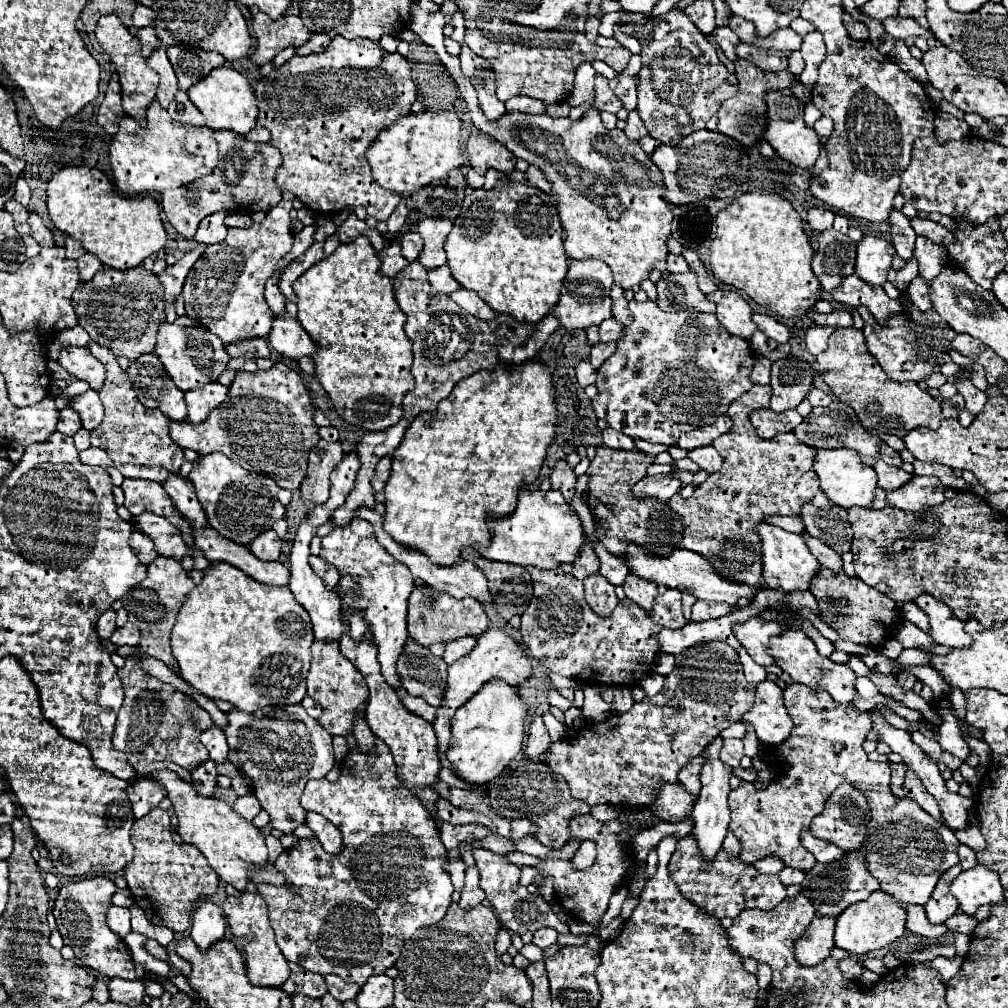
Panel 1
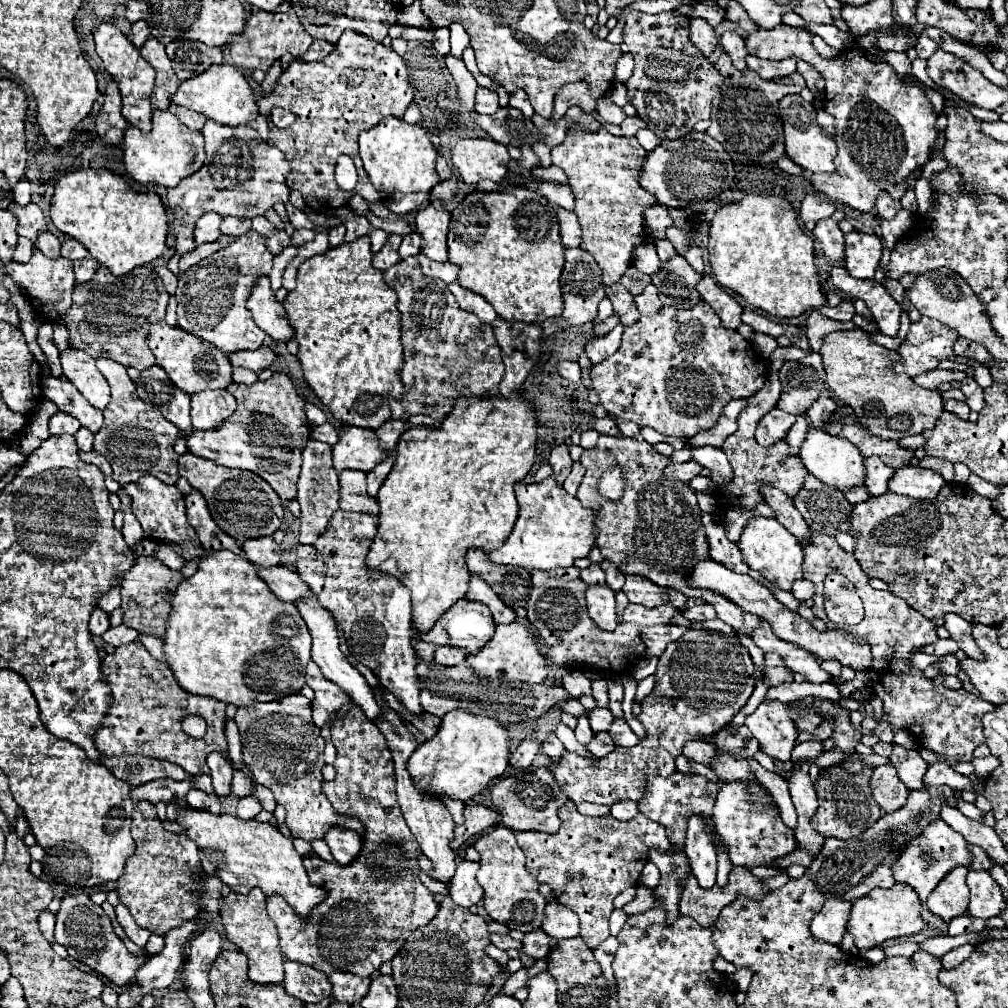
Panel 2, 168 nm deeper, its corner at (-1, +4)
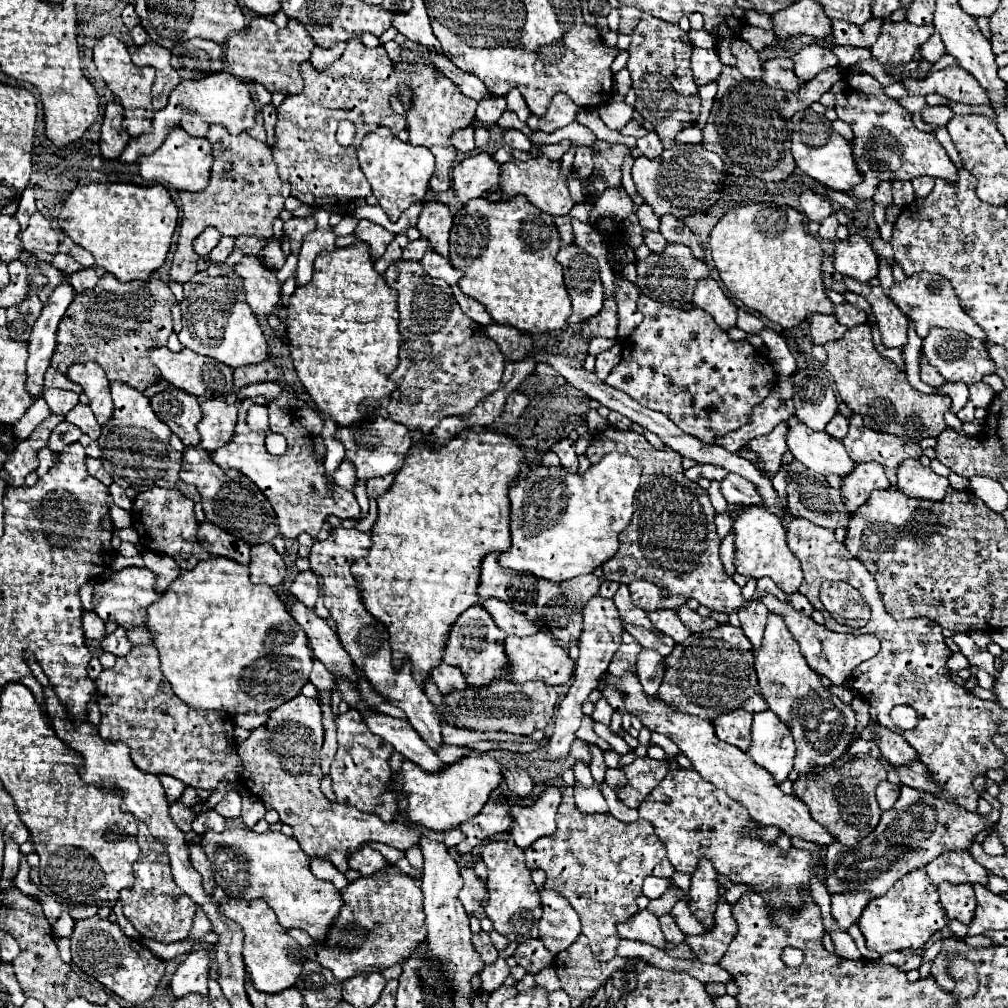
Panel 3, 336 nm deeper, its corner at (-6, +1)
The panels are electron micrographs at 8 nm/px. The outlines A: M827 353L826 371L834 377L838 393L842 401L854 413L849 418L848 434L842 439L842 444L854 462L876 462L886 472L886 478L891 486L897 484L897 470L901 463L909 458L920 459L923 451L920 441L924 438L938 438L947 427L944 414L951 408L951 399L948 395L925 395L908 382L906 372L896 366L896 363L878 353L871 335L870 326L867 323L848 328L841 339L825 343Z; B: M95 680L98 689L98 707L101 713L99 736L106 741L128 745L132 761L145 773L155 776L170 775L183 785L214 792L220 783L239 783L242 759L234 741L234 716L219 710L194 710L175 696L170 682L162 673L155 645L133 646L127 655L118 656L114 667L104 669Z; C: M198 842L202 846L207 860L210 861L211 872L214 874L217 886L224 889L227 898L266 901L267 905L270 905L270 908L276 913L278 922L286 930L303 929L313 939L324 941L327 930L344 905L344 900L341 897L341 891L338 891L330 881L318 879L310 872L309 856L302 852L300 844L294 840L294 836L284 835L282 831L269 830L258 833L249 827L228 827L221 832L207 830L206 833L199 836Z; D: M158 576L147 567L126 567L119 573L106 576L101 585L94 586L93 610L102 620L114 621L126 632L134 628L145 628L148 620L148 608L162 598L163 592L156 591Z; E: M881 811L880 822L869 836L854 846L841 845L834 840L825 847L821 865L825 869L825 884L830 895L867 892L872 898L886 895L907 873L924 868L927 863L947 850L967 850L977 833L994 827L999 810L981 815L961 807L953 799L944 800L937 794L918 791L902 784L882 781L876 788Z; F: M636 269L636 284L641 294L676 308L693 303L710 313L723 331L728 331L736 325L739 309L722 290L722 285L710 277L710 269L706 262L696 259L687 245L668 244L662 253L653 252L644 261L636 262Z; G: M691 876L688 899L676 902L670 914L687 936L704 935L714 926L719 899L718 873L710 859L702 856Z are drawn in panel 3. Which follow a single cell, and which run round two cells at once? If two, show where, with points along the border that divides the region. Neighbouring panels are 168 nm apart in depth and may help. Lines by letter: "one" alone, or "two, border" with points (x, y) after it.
A: two, border (854, 413), (861, 417), (866, 426), (874, 430), (888, 432), (902, 440), (918, 444)
B: one
C: one
D: one
E: two, border (903, 786), (893, 806), (883, 812)
F: two, border (709, 276), (702, 278), (695, 285), (691, 299), (692, 302)
G: two, border (688, 899), (689, 909), (707, 929)

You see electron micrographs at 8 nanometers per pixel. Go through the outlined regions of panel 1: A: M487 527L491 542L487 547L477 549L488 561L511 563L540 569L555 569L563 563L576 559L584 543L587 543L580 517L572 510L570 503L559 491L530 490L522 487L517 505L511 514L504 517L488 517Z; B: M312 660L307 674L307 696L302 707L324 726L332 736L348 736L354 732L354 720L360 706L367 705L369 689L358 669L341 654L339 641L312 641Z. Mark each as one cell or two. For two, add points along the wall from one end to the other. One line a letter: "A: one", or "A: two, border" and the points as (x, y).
A: one
B: two, border (307, 696), (309, 695), (321, 708), (321, 714), (317, 721)

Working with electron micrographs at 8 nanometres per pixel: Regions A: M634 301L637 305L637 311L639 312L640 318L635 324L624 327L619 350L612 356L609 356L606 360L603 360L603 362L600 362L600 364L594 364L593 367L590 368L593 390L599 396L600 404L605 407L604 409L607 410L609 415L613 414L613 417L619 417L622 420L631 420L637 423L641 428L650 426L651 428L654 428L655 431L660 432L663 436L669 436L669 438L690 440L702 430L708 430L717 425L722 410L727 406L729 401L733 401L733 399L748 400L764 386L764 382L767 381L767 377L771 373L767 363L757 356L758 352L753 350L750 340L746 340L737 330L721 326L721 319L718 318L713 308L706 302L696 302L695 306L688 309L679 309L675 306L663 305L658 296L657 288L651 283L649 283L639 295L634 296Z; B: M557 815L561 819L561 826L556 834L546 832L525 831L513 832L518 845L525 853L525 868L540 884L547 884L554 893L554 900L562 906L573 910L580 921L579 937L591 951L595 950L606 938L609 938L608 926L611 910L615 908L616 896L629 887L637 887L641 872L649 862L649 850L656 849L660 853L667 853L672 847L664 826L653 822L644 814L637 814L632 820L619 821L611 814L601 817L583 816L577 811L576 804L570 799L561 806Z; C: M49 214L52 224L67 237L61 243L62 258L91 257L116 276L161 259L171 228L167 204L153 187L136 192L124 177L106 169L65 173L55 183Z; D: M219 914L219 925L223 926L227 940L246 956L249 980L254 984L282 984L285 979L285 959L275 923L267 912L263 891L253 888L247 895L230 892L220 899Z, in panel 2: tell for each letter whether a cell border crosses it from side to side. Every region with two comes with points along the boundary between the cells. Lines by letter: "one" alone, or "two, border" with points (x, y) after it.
A: one
B: one
C: two, border (67, 238), (69, 236), (76, 239), (87, 250), (89, 256)
D: one

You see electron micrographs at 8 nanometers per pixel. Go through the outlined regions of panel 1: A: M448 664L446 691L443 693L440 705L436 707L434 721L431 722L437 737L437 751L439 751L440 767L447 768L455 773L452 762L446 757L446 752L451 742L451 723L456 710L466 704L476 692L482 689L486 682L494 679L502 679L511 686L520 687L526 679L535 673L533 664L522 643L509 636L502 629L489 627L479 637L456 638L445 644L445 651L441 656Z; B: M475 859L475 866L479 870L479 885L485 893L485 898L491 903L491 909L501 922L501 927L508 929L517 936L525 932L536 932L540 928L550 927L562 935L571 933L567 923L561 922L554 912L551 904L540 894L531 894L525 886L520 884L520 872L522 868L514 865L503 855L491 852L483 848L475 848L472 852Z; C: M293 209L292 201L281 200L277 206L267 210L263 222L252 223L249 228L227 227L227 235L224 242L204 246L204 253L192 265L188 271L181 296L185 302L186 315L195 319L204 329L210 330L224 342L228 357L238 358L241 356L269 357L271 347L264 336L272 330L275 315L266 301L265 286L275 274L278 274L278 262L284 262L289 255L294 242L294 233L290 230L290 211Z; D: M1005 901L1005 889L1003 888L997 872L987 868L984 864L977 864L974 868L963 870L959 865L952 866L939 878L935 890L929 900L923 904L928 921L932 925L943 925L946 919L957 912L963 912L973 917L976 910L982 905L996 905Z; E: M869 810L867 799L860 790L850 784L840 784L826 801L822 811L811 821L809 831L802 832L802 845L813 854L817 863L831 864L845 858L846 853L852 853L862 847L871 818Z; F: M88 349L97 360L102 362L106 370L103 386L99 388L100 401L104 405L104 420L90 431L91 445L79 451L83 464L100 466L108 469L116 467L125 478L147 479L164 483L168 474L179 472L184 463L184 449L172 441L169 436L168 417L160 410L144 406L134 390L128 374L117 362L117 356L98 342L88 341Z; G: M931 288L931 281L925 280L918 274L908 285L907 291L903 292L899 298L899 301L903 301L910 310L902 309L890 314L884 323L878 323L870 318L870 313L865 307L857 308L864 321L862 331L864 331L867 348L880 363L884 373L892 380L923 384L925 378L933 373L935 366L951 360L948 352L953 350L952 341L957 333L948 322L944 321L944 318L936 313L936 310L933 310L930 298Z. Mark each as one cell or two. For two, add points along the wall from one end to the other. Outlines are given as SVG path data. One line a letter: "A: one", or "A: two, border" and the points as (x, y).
A: two, border (477, 637), (476, 643), (471, 650), (448, 665)
B: one
C: two, border (263, 337), (248, 337), (225, 345)
D: two, border (962, 872), (949, 884), (949, 891), (957, 901), (960, 911)
E: two, border (808, 831), (816, 837), (830, 841), (846, 852)
F: two, border (91, 445), (105, 449), (113, 465)
G: two, border (907, 291), (911, 300), (921, 310), (932, 307)

